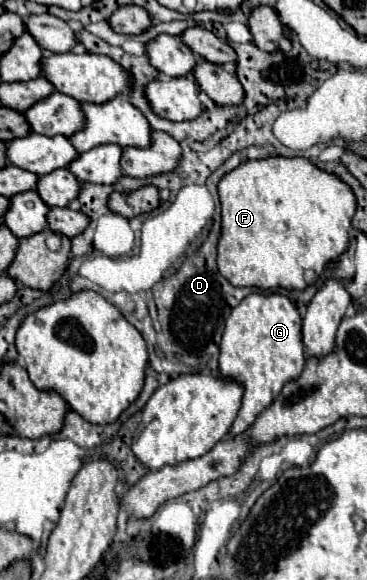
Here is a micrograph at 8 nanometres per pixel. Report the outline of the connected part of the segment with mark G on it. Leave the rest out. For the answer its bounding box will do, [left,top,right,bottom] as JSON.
[220,294,306,438]

